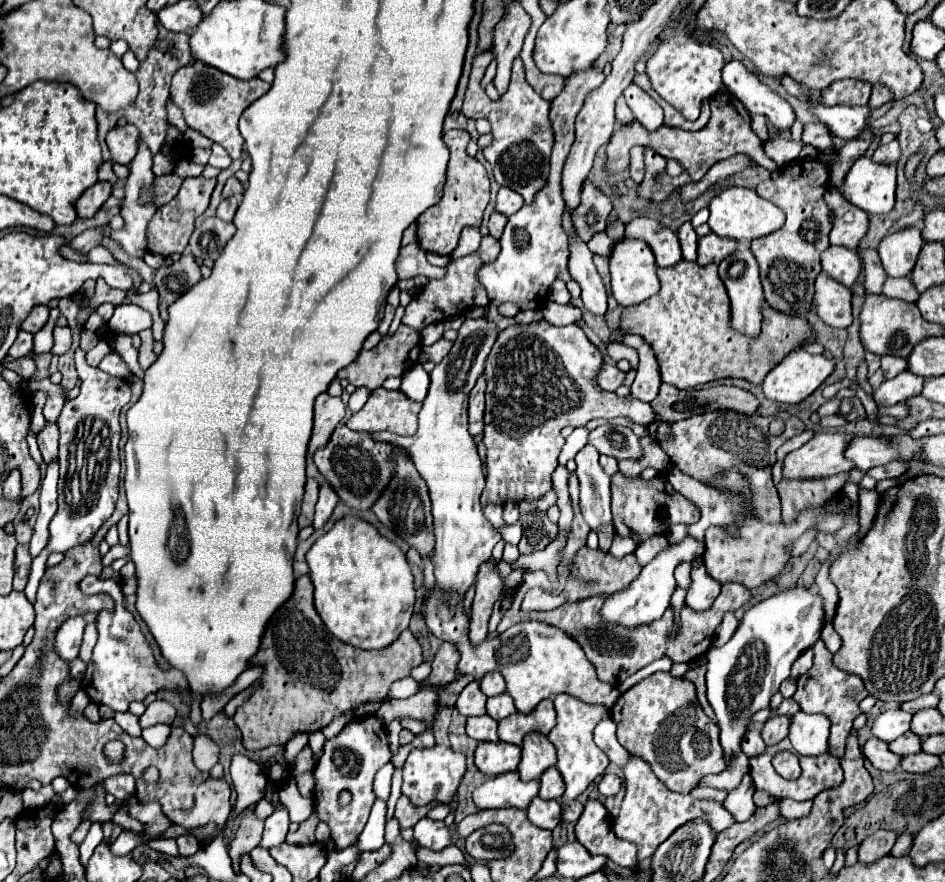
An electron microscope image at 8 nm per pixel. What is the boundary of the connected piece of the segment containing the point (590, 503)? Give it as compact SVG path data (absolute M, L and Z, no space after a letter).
M586 445L576 457L576 475L580 479L580 509L590 525L592 531L598 531L600 527L612 523L612 513L610 513L610 477L604 475L600 463L598 463L600 453L592 447Z

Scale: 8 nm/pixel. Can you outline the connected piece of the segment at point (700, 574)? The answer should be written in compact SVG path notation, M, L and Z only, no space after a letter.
M704 565L692 569L692 587L686 595L686 605L694 611L706 611L716 601L716 595L720 595L720 583L712 579Z

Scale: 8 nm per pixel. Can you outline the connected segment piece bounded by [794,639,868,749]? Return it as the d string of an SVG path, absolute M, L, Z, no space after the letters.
M818 639L812 647L814 651L814 665L798 679L798 691L794 693L794 701L800 705L804 713L824 713L830 717L832 727L830 727L830 745L844 749L846 739L850 737L852 723L854 719L862 713L858 703L868 697L868 691L862 683L862 679L854 673L840 671L832 665L832 653L826 649L824 641Z

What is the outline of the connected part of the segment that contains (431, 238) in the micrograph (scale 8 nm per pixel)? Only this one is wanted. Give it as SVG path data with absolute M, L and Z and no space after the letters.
M452 129L452 131L446 131L442 139L446 147L450 149L444 193L442 193L442 199L432 209L426 209L416 219L416 223L418 223L418 245L424 251L432 251L438 255L450 255L458 245L462 227L466 225L478 227L482 223L482 213L490 201L490 179L488 179L484 165L466 153L468 143L472 141L468 131Z

